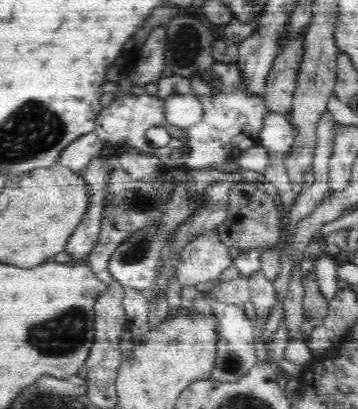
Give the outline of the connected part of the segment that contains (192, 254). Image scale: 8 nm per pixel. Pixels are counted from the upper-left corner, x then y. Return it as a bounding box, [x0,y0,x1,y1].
[175,230,233,287]

